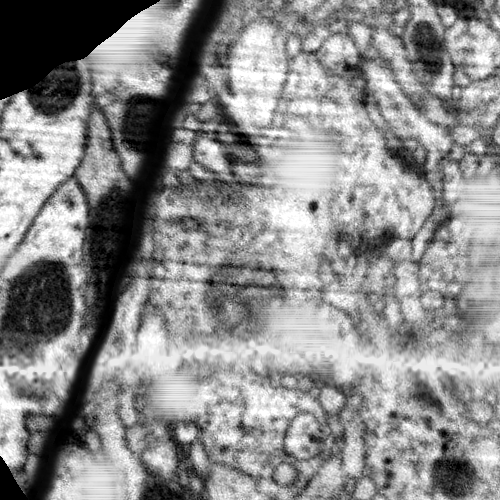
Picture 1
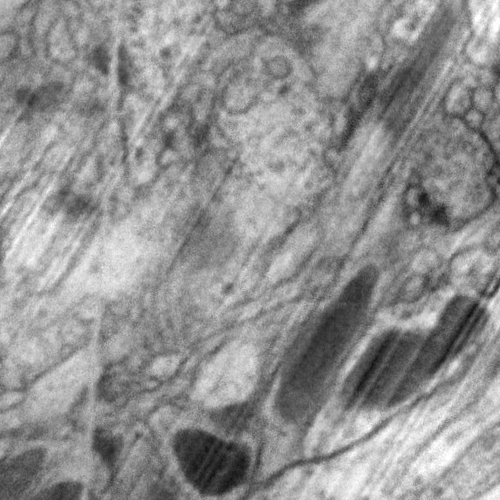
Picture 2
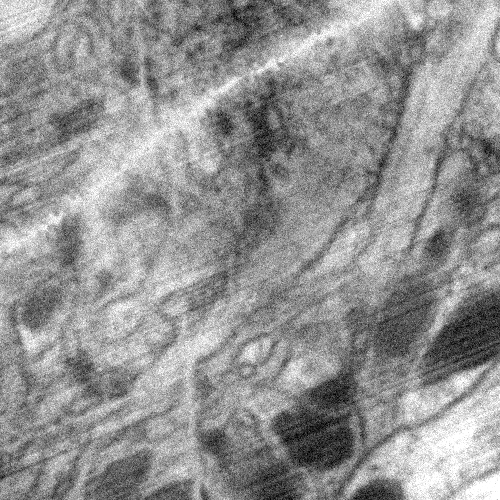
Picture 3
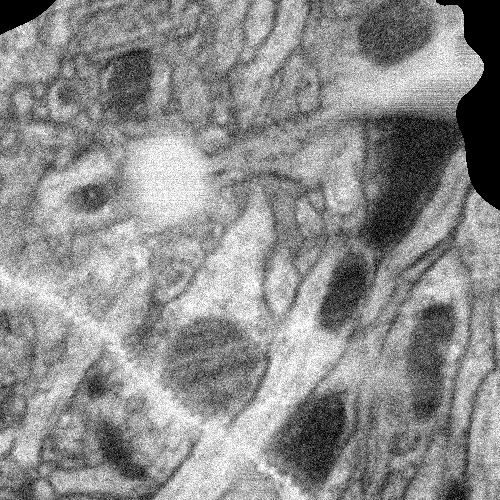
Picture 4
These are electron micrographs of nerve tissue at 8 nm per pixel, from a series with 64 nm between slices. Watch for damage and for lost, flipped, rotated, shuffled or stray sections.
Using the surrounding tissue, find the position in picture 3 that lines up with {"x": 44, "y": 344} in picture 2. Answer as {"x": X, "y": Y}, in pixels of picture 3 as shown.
{"x": 134, "y": 347}

